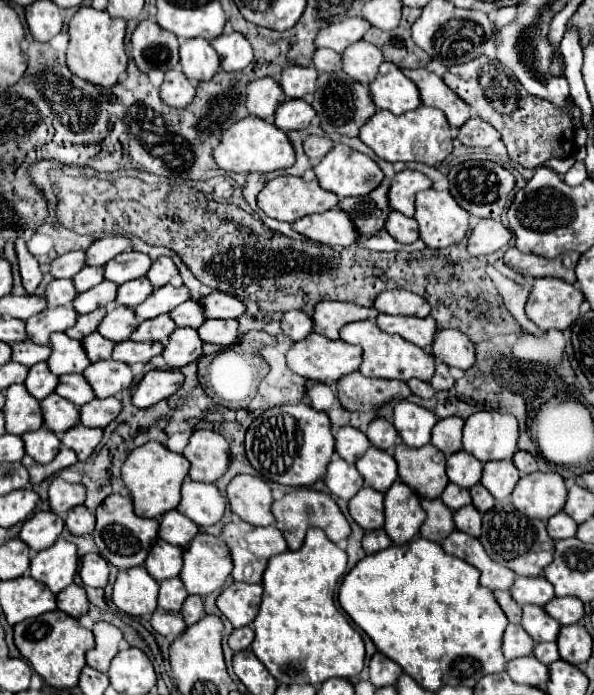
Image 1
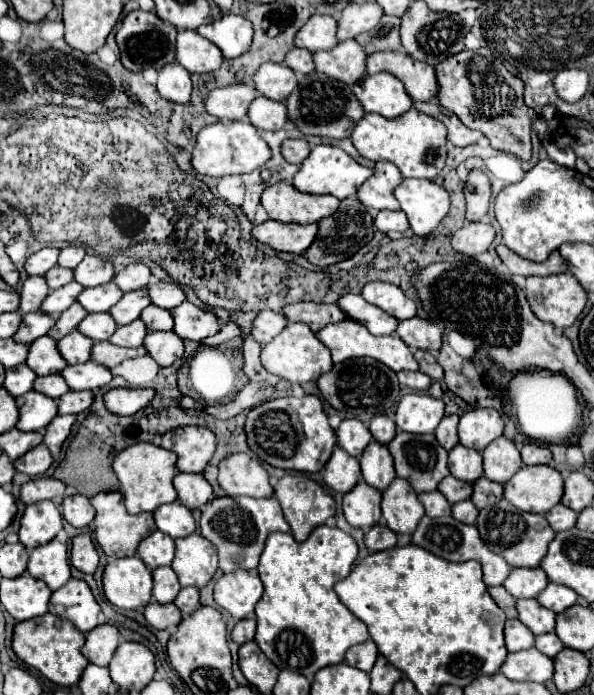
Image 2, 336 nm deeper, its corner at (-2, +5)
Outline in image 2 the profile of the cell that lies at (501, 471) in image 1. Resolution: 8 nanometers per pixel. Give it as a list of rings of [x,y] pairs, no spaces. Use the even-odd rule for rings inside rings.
[[[504,435],[484,449],[484,475],[488,479],[504,485],[520,467],[520,451]]]

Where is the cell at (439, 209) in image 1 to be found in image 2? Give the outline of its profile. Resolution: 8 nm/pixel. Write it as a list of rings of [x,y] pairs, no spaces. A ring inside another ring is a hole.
[[[404,179],[394,189],[394,197],[416,235],[430,235],[450,209],[448,191],[428,179]]]

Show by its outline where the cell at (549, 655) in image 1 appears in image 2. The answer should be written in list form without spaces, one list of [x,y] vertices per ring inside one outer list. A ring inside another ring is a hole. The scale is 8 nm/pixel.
[[[544,633],[544,635],[536,637],[536,647],[538,647],[538,651],[542,651],[544,655],[554,657],[564,645],[562,645],[562,641],[558,639],[556,633]]]

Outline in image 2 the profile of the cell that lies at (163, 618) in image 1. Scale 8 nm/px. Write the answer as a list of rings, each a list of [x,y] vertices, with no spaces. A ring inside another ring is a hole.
[[[156,601],[146,605],[144,617],[146,617],[148,625],[152,625],[154,629],[166,629],[166,631],[174,631],[178,627],[178,623],[182,621],[180,609],[174,603],[162,605]]]

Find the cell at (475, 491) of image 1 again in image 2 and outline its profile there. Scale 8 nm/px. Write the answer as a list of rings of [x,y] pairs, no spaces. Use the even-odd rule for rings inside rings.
[[[480,477],[474,483],[474,493],[472,493],[472,503],[476,503],[478,509],[496,505],[502,499],[502,485],[496,481],[490,481],[486,477]]]

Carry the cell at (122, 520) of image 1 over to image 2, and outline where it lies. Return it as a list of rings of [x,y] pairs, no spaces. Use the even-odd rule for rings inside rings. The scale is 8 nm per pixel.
[[[98,493],[96,497],[92,497],[92,505],[96,509],[96,517],[94,517],[96,541],[100,543],[102,551],[108,557],[132,557],[138,549],[138,543],[156,529],[152,513],[130,515],[124,507],[120,493]]]

